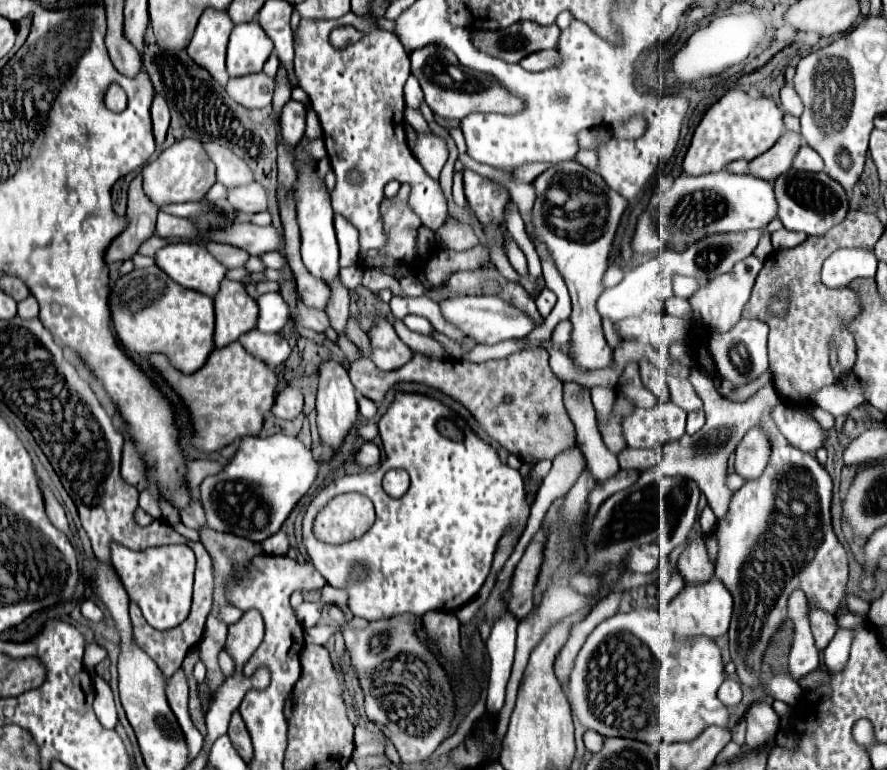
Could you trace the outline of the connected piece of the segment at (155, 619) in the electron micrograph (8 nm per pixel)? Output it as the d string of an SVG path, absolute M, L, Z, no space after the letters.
M111 543L111 565L121 577L129 599L139 605L147 623L155 629L173 629L183 623L191 609L195 555L187 545L163 545L147 551L131 551L123 545Z

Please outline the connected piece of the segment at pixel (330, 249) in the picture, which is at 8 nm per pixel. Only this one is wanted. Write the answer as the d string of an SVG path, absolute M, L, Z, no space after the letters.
M303 169L299 175L299 187L295 191L295 203L297 203L297 221L301 227L301 257L307 267L307 271L331 285L339 277L339 247L335 239L333 229L333 209L329 201L329 193L325 185L319 185L317 171L315 169Z

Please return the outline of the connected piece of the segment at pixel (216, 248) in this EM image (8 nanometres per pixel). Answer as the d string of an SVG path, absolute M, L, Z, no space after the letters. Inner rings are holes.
M207 243L207 249L215 255L215 259L219 259L219 263L223 263L227 269L235 269L235 267L245 267L247 259L251 255L247 255L247 251L227 245L227 243Z

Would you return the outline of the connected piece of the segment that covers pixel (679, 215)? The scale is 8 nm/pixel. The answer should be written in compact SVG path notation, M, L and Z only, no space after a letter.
M729 171L707 173L701 177L681 175L673 181L673 187L665 193L651 197L655 215L655 231L665 241L695 243L713 233L763 229L777 217L777 199L769 181L753 175L735 175Z

